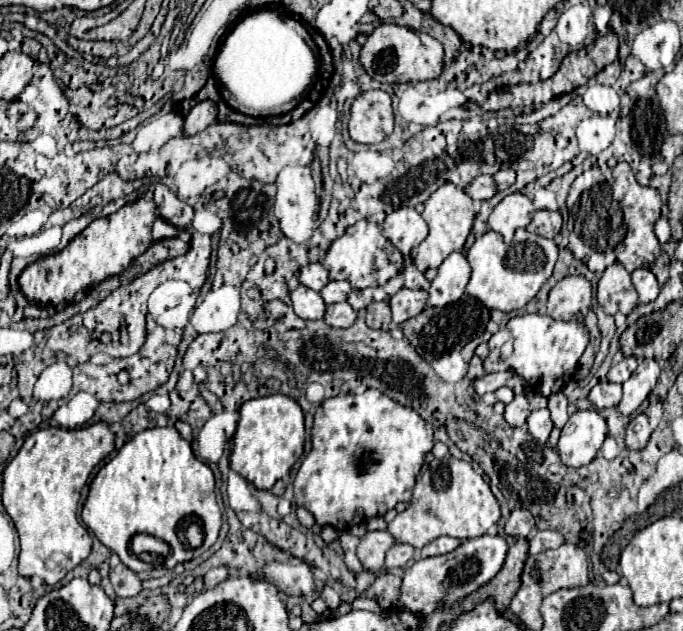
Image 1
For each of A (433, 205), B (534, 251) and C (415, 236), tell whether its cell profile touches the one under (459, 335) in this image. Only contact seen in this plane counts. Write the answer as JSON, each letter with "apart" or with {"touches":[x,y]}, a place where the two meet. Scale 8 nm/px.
{"A":"apart","B":{"touches":[476,298]},"C":"apart"}

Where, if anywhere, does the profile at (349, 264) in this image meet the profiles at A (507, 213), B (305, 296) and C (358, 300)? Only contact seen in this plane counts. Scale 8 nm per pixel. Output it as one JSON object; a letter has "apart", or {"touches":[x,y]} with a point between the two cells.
{"A":"apart","B":"apart","C":{"touches":[364,287]}}

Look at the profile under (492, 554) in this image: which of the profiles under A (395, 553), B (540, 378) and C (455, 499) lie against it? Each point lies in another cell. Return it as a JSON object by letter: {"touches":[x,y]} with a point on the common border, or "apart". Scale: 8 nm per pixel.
{"A":{"touches":[408,564]},"B":"apart","C":{"touches":[477,536]}}

